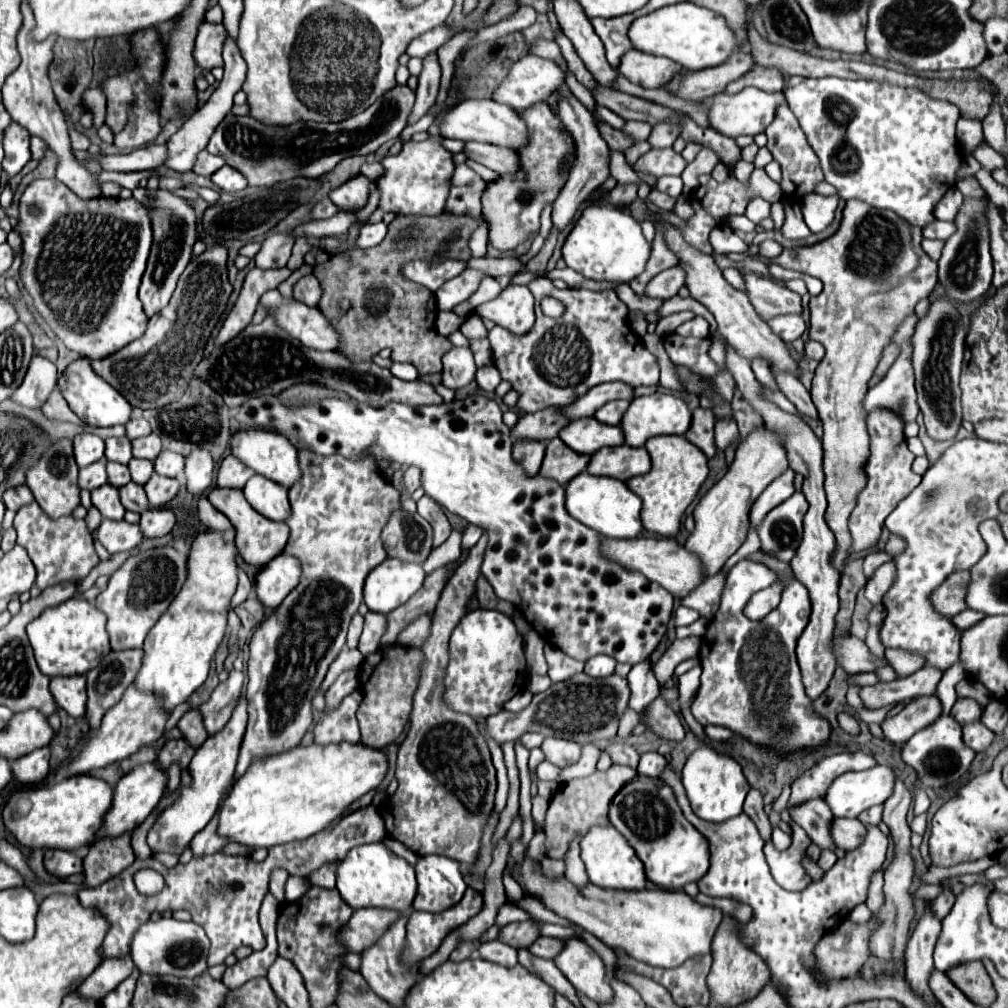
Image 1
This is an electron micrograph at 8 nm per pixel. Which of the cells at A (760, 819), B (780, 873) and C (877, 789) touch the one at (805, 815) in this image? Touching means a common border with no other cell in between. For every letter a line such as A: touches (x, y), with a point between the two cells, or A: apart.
A: apart
B: touches (803, 830)
C: touches (829, 807)

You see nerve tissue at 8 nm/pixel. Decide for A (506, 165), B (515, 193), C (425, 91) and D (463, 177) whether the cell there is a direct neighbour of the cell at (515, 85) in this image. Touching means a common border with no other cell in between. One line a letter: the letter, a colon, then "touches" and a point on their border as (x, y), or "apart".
A: apart
B: touches (533, 104)
C: apart
D: apart

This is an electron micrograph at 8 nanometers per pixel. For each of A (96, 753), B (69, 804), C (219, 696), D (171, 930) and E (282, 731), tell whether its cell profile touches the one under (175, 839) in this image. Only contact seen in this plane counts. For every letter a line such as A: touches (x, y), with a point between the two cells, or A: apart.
A: apart
B: apart
C: touches (230, 716)
D: apart
E: touches (242, 737)

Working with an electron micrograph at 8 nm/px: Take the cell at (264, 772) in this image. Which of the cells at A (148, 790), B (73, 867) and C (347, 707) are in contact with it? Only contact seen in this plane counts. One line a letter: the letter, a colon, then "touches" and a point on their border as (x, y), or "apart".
A: apart
B: apart
C: touches (337, 743)

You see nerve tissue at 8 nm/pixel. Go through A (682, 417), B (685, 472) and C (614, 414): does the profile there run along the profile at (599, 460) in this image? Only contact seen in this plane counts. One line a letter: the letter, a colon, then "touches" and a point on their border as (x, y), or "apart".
A: touches (633, 446)
B: touches (649, 468)
C: apart

